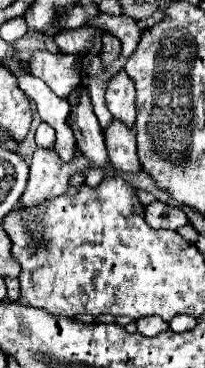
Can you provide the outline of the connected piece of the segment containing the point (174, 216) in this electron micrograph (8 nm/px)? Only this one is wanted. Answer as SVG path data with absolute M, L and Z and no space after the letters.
M153 201L145 209L145 221L149 227L167 227L167 229L179 229L189 223L187 215L179 207L171 207L163 201Z

